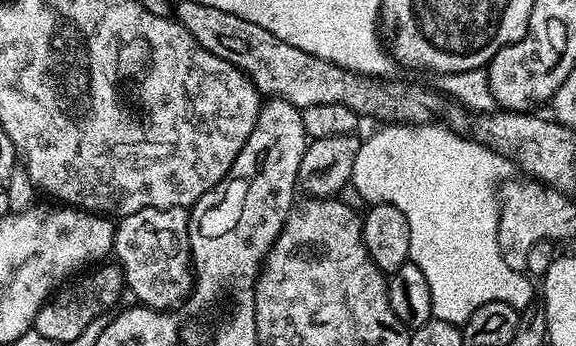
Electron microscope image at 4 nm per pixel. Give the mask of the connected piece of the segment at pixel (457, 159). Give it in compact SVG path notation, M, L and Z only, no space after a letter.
M434 122L379 125L379 130L361 143L357 167L351 173L349 185L366 204L383 202L404 212L410 229L409 261L414 262L416 268L424 272L424 280L428 280L435 318L461 324L480 308L480 304L493 302L503 302L521 312L535 301L536 286L525 273L504 264L498 243L500 187L515 177L516 166L505 154L497 154L449 125L438 125Z

